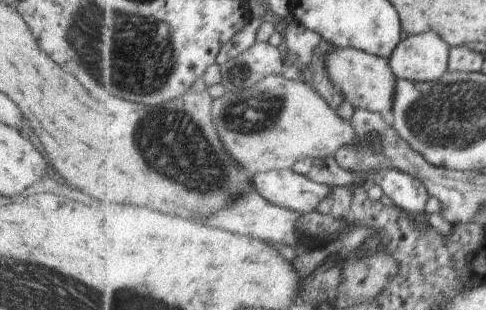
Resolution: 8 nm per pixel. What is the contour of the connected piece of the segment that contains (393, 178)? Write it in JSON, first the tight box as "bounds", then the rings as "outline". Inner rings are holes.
{"bounds":[372,169,431,213],"outline":[[[384,169],[377,171],[372,179],[398,208],[408,213],[427,211],[428,201],[431,199],[430,191],[415,176],[399,169]]]}

